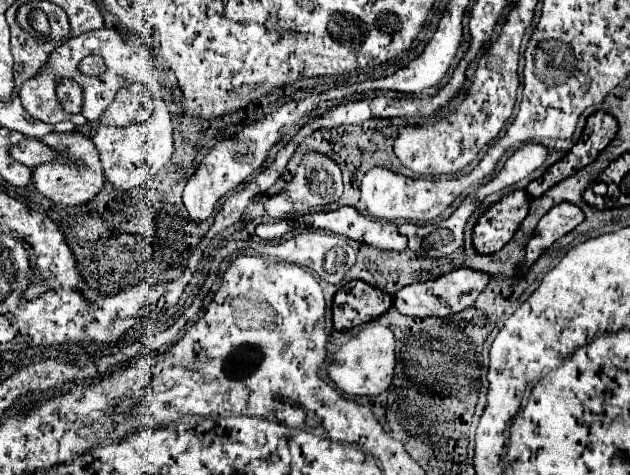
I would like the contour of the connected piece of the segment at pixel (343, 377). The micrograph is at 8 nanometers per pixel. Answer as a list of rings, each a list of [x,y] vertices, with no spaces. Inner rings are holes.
[[[367,323],[357,337],[341,345],[341,349],[335,353],[333,365],[327,367],[327,373],[343,393],[351,397],[373,397],[385,393],[391,387],[395,365],[397,365],[397,351],[393,331],[379,323]]]

